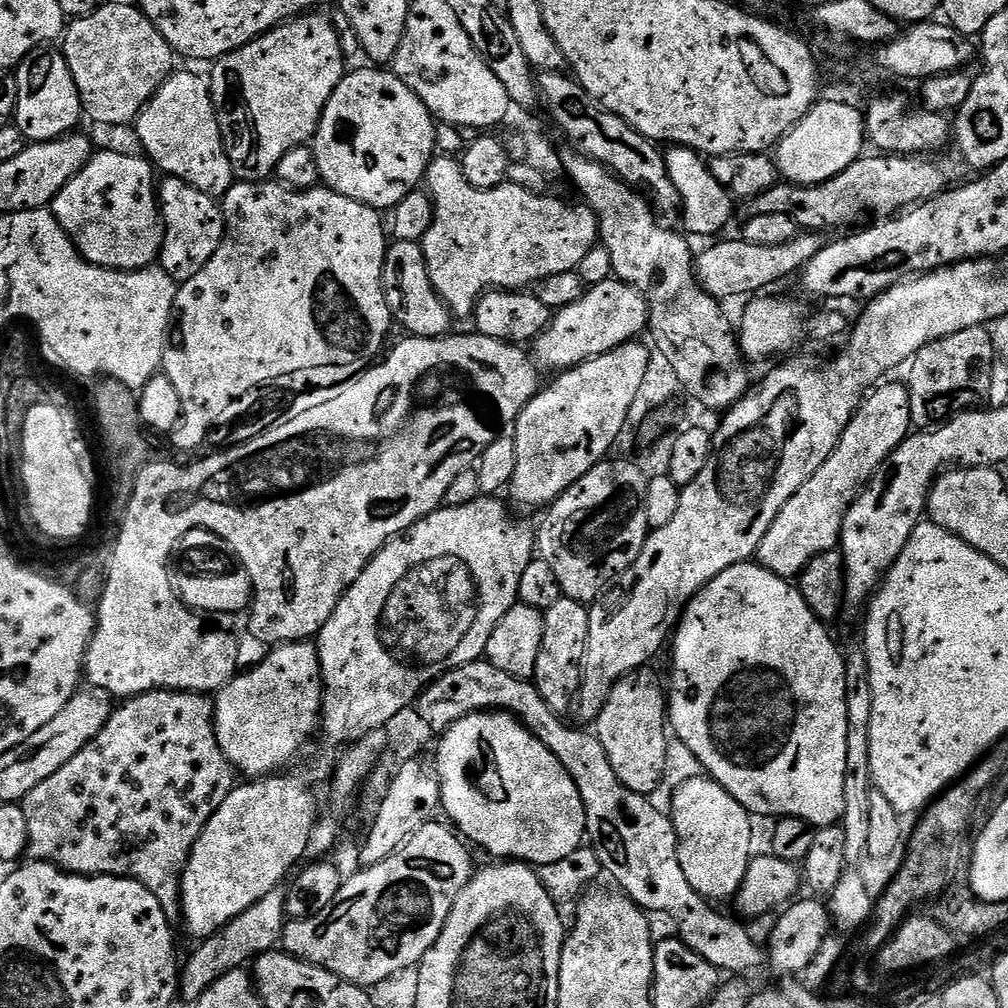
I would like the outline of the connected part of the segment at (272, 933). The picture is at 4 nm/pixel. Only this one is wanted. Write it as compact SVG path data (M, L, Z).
M277 890L266 894L250 910L238 914L224 928L219 928L213 936L207 937L204 944L188 961L183 961L182 971L178 976L178 996L182 1001L195 1002L203 996L204 991L214 981L222 978L222 974L230 974L245 967L244 963L255 961L256 957L264 952L273 951L281 943L286 923L284 911L284 892Z

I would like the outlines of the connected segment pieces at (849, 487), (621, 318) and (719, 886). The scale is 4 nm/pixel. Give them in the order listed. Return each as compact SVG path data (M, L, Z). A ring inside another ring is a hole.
M881 383L875 390L867 393L866 399L856 409L851 422L846 426L838 446L834 446L834 454L830 454L830 458L826 458L826 462L822 462L822 466L818 466L818 470L814 470L810 478L806 478L806 486L802 486L802 490L798 490L798 494L794 494L794 498L790 498L790 502L782 506L778 518L774 518L770 530L766 530L758 546L754 557L755 563L779 576L796 578L816 555L835 549L839 545L842 522L856 500L856 496L872 481L872 475L885 464L892 451L914 428L907 387L903 383L888 383Z
M613 278L601 284L591 285L584 296L578 298L578 302L559 309L549 319L547 326L534 341L534 360L545 369L548 367L567 370L635 341L639 337L636 335L640 331L643 333L647 326L648 304L644 301L644 295L637 288Z
M707 774L699 775L682 781L672 792L670 815L676 831L678 862L686 882L699 896L709 902L731 901L744 881L748 861L754 856L754 820L717 780Z

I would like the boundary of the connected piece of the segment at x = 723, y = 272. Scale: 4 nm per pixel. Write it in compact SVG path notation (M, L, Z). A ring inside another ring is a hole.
M797 234L792 240L774 246L754 246L742 238L712 242L704 253L699 253L695 261L698 283L710 295L721 302L727 302L731 296L751 297L753 294L763 293L771 284L784 280L801 271L804 265L809 264L822 247L822 240L816 234Z

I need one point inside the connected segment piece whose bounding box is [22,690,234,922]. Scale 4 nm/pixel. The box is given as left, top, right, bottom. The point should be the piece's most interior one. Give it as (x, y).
(132, 802)

